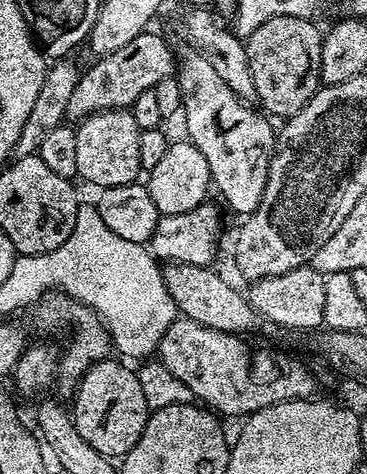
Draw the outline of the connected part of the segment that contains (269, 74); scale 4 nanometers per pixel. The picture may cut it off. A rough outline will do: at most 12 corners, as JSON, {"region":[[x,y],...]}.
{"region":[[268,18],[245,37],[263,113],[289,118],[318,93],[324,32]]}

